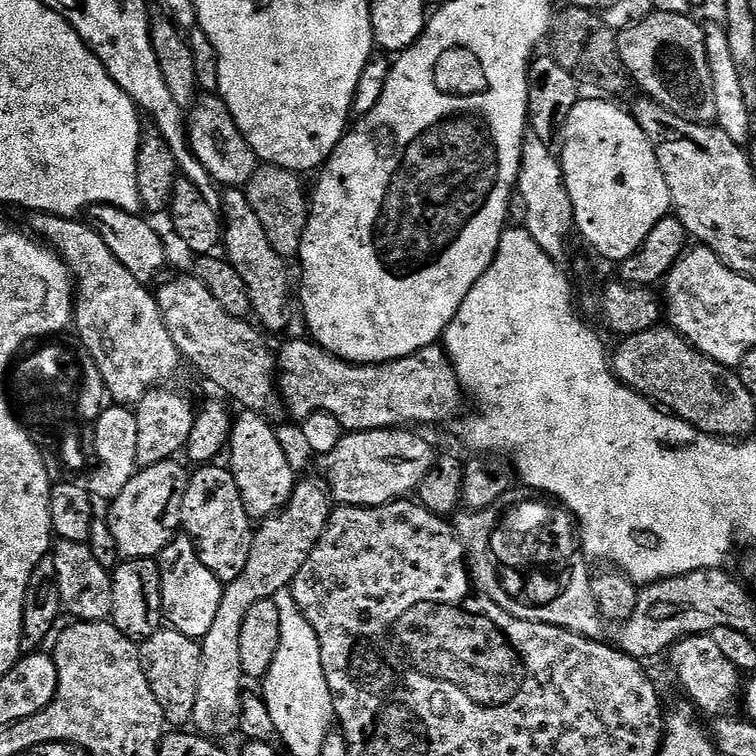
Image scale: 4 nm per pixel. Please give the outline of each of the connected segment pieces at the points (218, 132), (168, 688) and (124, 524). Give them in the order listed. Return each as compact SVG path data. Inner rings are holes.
M201 95L196 103L191 105L186 116L186 129L193 154L198 158L198 162L202 162L202 166L206 166L217 185L230 188L247 185L258 161L242 130L238 130L226 102L221 100L219 95Z
M162 626L150 638L146 638L139 649L146 682L150 682L150 690L154 690L158 706L162 706L165 721L172 726L187 725L194 714L194 702L198 702L198 678L202 670L199 643L186 638L186 634L177 628Z
M179 459L163 460L149 468L140 468L136 475L126 482L126 487L122 489L122 494L114 498L107 505L108 513L106 519L111 532L114 533L114 539L118 545L118 554L124 560L151 560L159 557L162 550L181 531L180 511L184 495L188 489L189 469L184 469L179 464Z

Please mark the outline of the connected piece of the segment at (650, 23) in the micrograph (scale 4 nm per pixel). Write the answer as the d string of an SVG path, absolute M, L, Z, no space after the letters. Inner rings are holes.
M653 12L650 18L646 18L646 22L638 22L638 26L630 26L630 30L622 30L616 37L618 42L618 54L622 58L624 68L629 77L641 88L641 93L646 94L647 99L656 100L662 106L666 106L666 110L670 110L674 114L678 114L682 118L686 118L690 122L698 122L699 124L716 124L716 115L718 114L718 98L714 90L714 78L710 74L710 62L706 62L706 42L704 41L703 27L692 21L691 15L683 16L682 14L666 14L665 12Z

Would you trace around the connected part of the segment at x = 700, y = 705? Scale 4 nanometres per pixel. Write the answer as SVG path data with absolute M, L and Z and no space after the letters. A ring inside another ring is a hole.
M711 634L703 636L685 636L676 641L670 649L672 668L676 671L676 680L684 687L689 701L701 713L706 712L711 718L724 718L738 708L738 699L742 690L742 673L722 654Z

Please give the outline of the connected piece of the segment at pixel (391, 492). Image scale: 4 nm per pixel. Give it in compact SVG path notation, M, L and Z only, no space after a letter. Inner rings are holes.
M400 426L365 432L345 432L338 446L334 446L334 450L330 450L323 457L323 479L333 501L340 506L349 504L359 508L373 508L389 504L391 500L403 500L409 494L415 493L437 457L437 453L432 452L431 446L416 432L419 431L405 430Z

